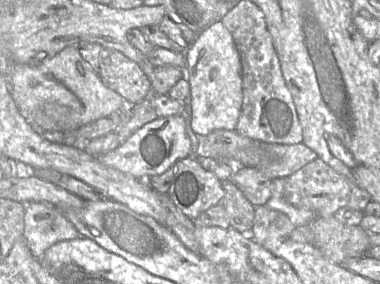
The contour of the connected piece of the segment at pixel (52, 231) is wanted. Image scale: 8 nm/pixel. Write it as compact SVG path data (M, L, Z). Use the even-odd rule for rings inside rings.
M45 202L25 204L23 239L37 260L51 245L78 237L79 232L61 209Z

